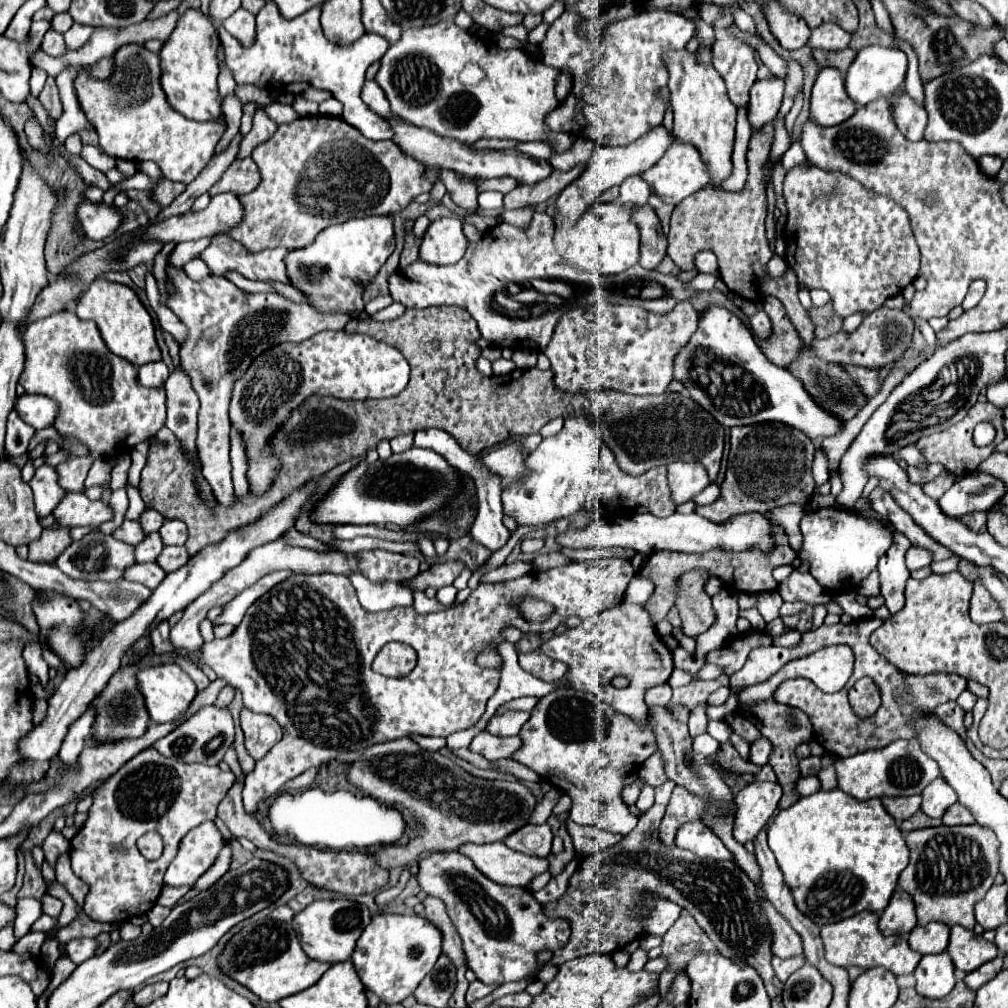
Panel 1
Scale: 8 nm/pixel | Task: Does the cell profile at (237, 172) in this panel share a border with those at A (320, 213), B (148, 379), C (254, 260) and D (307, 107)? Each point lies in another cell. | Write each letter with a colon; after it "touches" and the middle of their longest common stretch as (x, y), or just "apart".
A: touches (260, 175)
B: apart
C: apart
D: apart

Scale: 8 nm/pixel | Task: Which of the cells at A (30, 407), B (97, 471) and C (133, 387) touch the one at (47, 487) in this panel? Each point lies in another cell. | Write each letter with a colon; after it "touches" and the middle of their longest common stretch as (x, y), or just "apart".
A: apart
B: apart
C: touches (58, 480)

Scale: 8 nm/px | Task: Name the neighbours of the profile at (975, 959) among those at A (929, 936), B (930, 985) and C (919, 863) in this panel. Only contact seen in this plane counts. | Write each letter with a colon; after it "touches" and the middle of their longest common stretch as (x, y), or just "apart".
A: touches (948, 938)
B: touches (951, 961)
C: touches (962, 926)

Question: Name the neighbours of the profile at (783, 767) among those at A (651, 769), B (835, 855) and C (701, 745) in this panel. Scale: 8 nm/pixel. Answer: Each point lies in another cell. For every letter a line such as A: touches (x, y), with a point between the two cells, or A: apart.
A: apart
B: touches (791, 805)
C: apart

